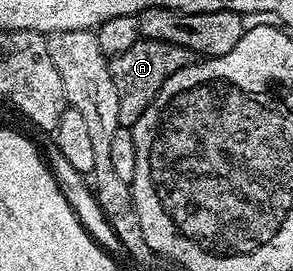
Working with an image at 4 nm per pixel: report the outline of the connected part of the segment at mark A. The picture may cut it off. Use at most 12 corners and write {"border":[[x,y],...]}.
{"border":[[137,40],[109,62],[118,125],[135,126],[195,53]]}

